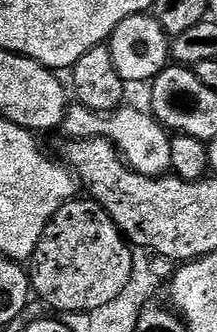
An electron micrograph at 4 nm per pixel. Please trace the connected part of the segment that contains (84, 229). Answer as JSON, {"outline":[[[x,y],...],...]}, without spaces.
{"outline":[[[81,201],[63,204],[63,208],[55,212],[27,266],[32,293],[46,307],[61,310],[62,315],[91,314],[102,308],[103,304],[119,297],[128,280],[135,275],[134,251],[113,223],[112,216],[98,202]]]}

